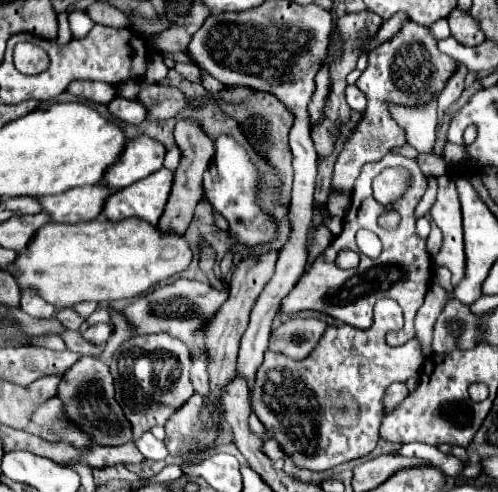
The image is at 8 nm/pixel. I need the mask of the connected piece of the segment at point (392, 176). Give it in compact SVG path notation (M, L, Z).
M388 168L382 170L376 178L374 178L374 198L380 204L392 204L394 200L398 200L402 196L404 190L404 172L400 168Z

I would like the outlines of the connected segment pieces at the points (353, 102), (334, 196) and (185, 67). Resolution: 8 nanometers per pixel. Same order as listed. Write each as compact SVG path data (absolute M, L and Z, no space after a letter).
M346 86L346 100L348 100L348 106L354 110L354 112L364 112L366 108L366 96L356 88L356 86Z
M338 192L330 194L328 208L330 208L332 216L340 216L342 218L348 212L348 204L350 204L350 198L346 194L338 194Z
M176 64L176 70L186 78L186 80L190 80L190 82L202 82L202 78L200 78L200 72L198 72L198 68L194 66L194 64Z

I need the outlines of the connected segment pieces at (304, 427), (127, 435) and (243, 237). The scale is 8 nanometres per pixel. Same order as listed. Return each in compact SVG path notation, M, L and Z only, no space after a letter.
M378 322L368 330L358 330L348 324L330 326L322 336L320 346L304 360L292 360L284 354L266 350L260 372L256 372L256 384L250 392L252 412L264 424L266 436L280 444L282 452L288 460L292 460L294 466L312 472L324 472L338 464L366 456L376 448L380 438L378 426L384 418L384 408L380 402L384 390L392 382L408 380L420 370L422 362L422 348L416 338L392 348L386 344L384 328L380 328Z
M82 358L72 368L66 370L62 382L58 384L60 400L64 400L64 416L76 420L100 446L120 446L132 440L130 422L124 418L122 408L114 400L114 380L108 372L108 366L96 358Z
M220 136L216 140L216 154L212 160L210 174L204 174L204 192L216 212L220 212L228 220L228 232L236 242L256 246L262 242L270 242L276 236L274 220L264 214L256 204L256 170L244 152L244 148L230 136Z

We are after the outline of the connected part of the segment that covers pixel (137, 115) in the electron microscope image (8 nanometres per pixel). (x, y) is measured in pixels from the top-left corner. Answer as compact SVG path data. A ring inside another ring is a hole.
M116 96L108 104L108 110L112 116L116 116L118 120L128 122L128 124L140 124L146 118L146 110L138 100L128 100L128 98L120 98L120 96Z

